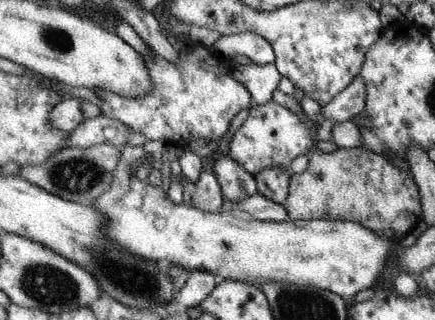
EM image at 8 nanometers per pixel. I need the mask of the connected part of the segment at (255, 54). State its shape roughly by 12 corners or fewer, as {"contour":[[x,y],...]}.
{"contour":[[255,32],[223,35],[213,47],[257,66],[274,64],[271,44]]}

